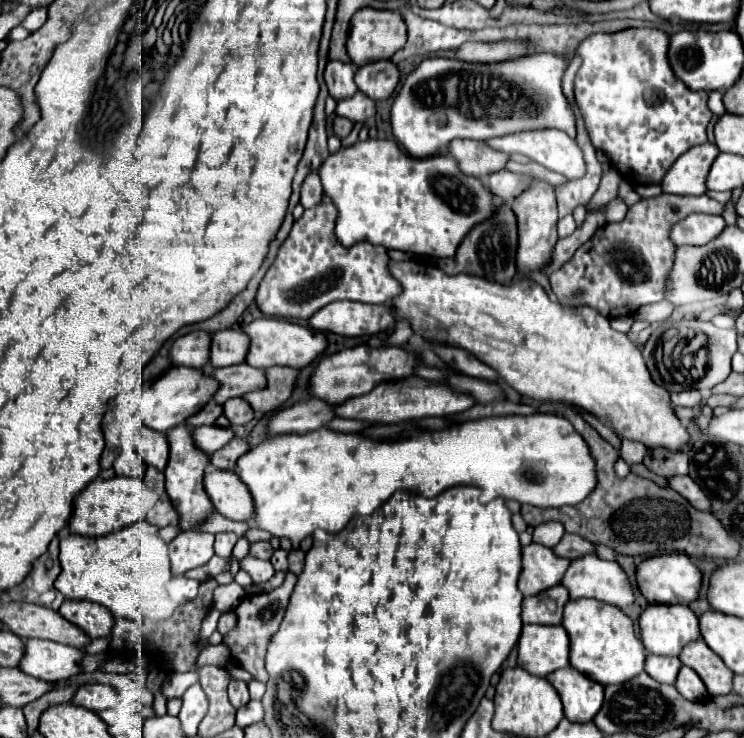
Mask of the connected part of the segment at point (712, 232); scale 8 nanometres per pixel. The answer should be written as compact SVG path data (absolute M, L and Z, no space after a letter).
M690 214L686 220L672 228L670 236L676 246L704 246L712 242L724 228L726 222L722 216Z

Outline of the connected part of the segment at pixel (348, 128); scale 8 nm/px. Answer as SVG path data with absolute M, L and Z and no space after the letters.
M340 116L334 118L334 134L336 134L340 140L346 138L346 136L352 132L352 128L354 128L352 120L348 120L348 118L340 118Z

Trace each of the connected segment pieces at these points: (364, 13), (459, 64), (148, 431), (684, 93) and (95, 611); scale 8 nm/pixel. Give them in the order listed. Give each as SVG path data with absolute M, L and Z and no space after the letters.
M360 8L350 20L350 34L348 34L348 56L356 66L364 66L376 60L388 60L394 52L398 52L406 44L406 24L398 12L390 10L376 10L376 8Z
M552 54L520 56L518 60L504 60L492 64L474 64L458 58L428 58L410 72L392 106L392 132L402 148L414 158L428 158L444 150L456 138L490 140L524 130L556 128L576 138L576 118L570 102L562 92L562 76L566 62Z
M148 426L142 428L140 438L136 442L136 450L138 454L144 458L146 464L164 470L166 462L168 462L168 440L162 432L156 432Z
M638 28L614 34L596 34L584 40L578 48L582 66L574 80L574 94L586 128L596 150L604 150L610 156L610 164L632 186L660 184L678 156L682 156L692 146L706 142L706 126L712 118L712 112L706 106L708 92L692 92L690 88L684 88L676 76L672 76L666 56L668 40L670 36L662 30Z
M64 600L58 610L66 620L82 628L90 638L104 638L110 636L114 626L114 616L96 602L86 600Z

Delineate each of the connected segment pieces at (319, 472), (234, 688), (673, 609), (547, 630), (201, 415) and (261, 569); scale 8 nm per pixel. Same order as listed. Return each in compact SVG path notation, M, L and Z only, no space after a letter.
M512 414L480 418L458 426L448 426L440 432L428 430L412 438L390 442L370 440L362 434L334 432L330 428L320 428L306 434L272 436L238 460L238 476L254 498L254 524L268 530L276 538L288 538L292 546L298 548L298 544L318 528L326 532L340 532L352 516L370 516L396 490L434 498L446 488L464 484L484 490L486 500L516 500L538 508L560 508L566 504L574 506L596 488L596 462L588 452L584 438L566 418L552 414Z
M232 680L230 686L228 686L228 696L230 696L230 702L234 708L240 708L240 706L246 706L250 696L248 696L248 686L246 682L238 682L238 680Z
M648 604L638 616L640 640L652 654L678 656L684 644L700 638L698 616L684 604Z
M524 624L518 642L518 666L536 676L570 666L570 640L562 626Z
M208 402L198 414L190 416L186 422L188 422L192 428L196 428L196 426L204 426L204 424L214 424L216 418L218 418L220 414L222 414L222 406L216 404L216 402Z
M252 556L244 558L240 562L240 568L244 568L252 576L254 584L268 582L274 576L274 568L272 568L272 564L268 560L258 560L258 558L252 558Z

